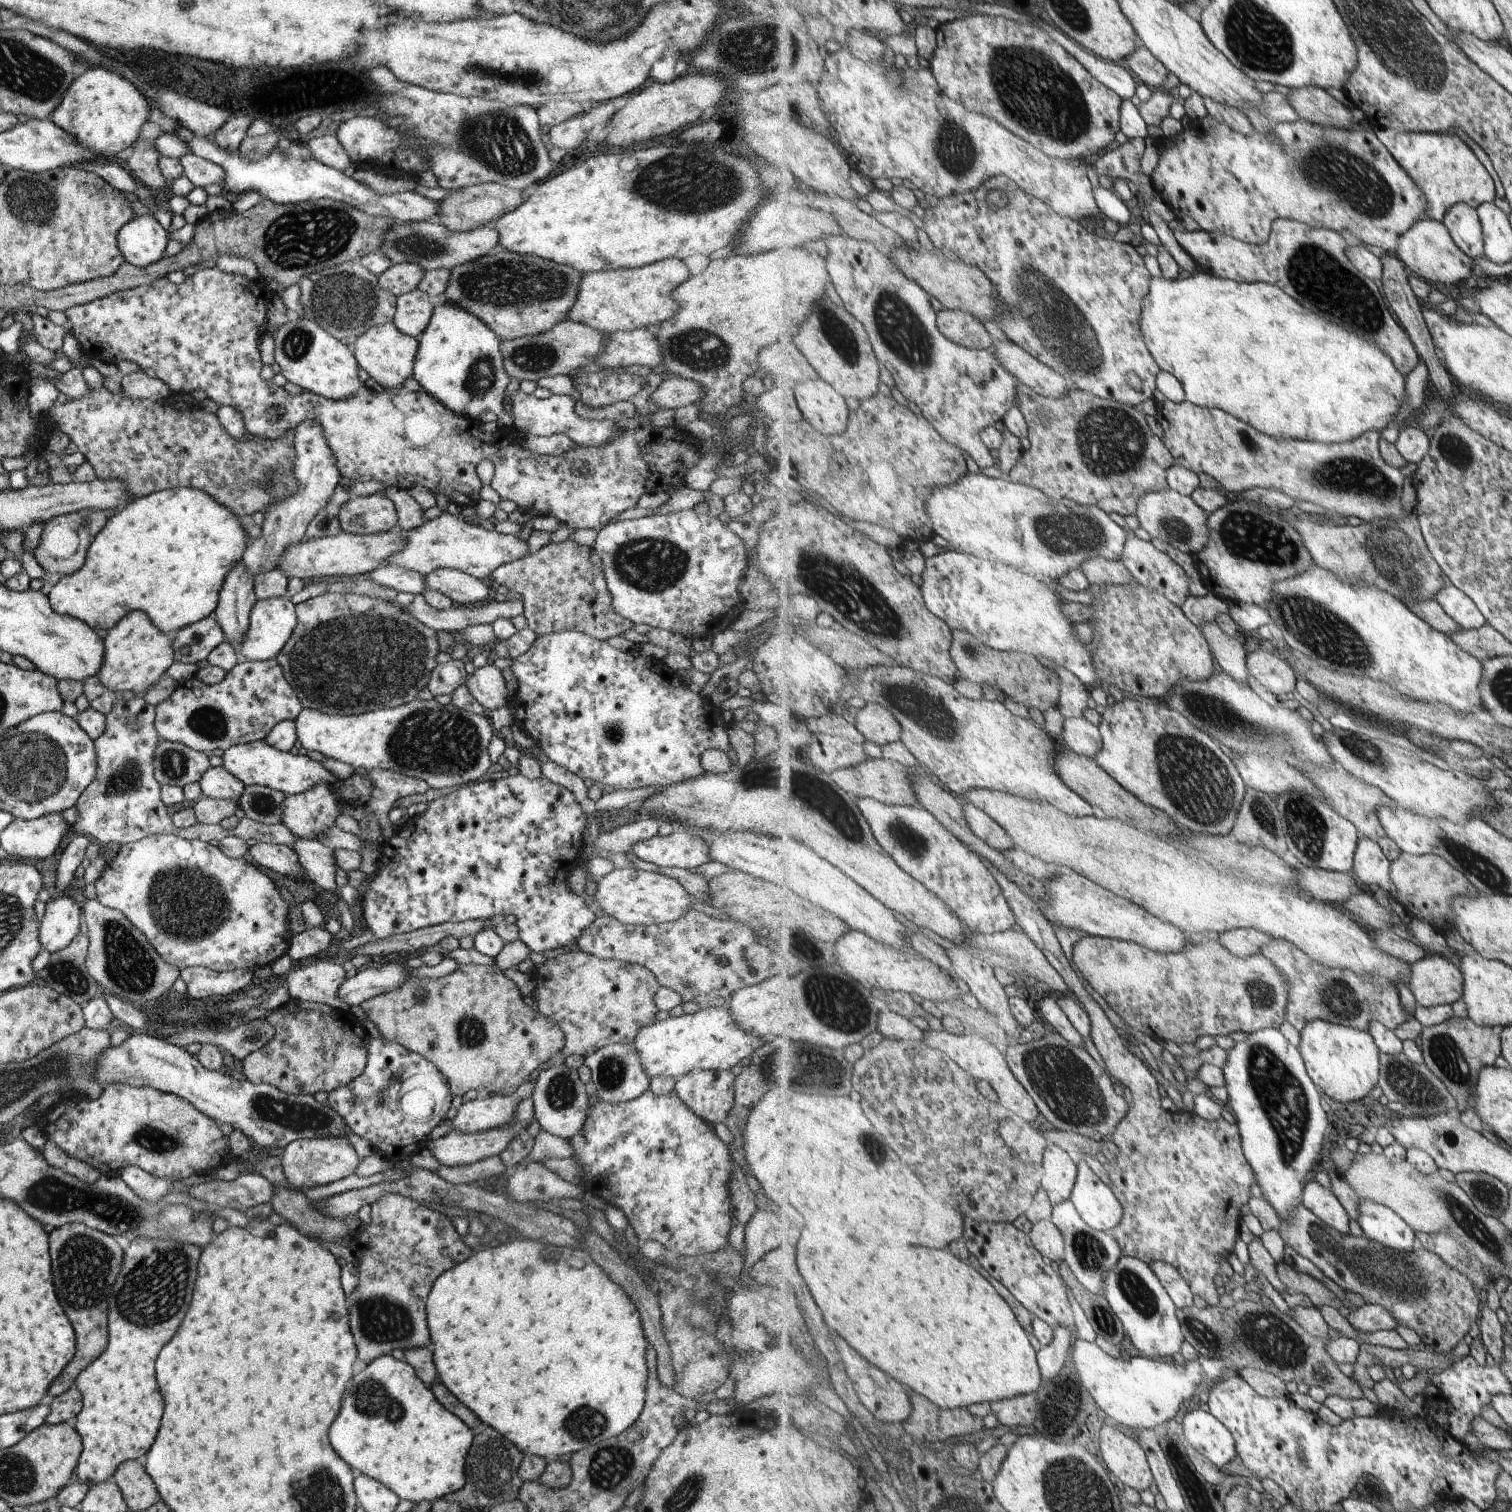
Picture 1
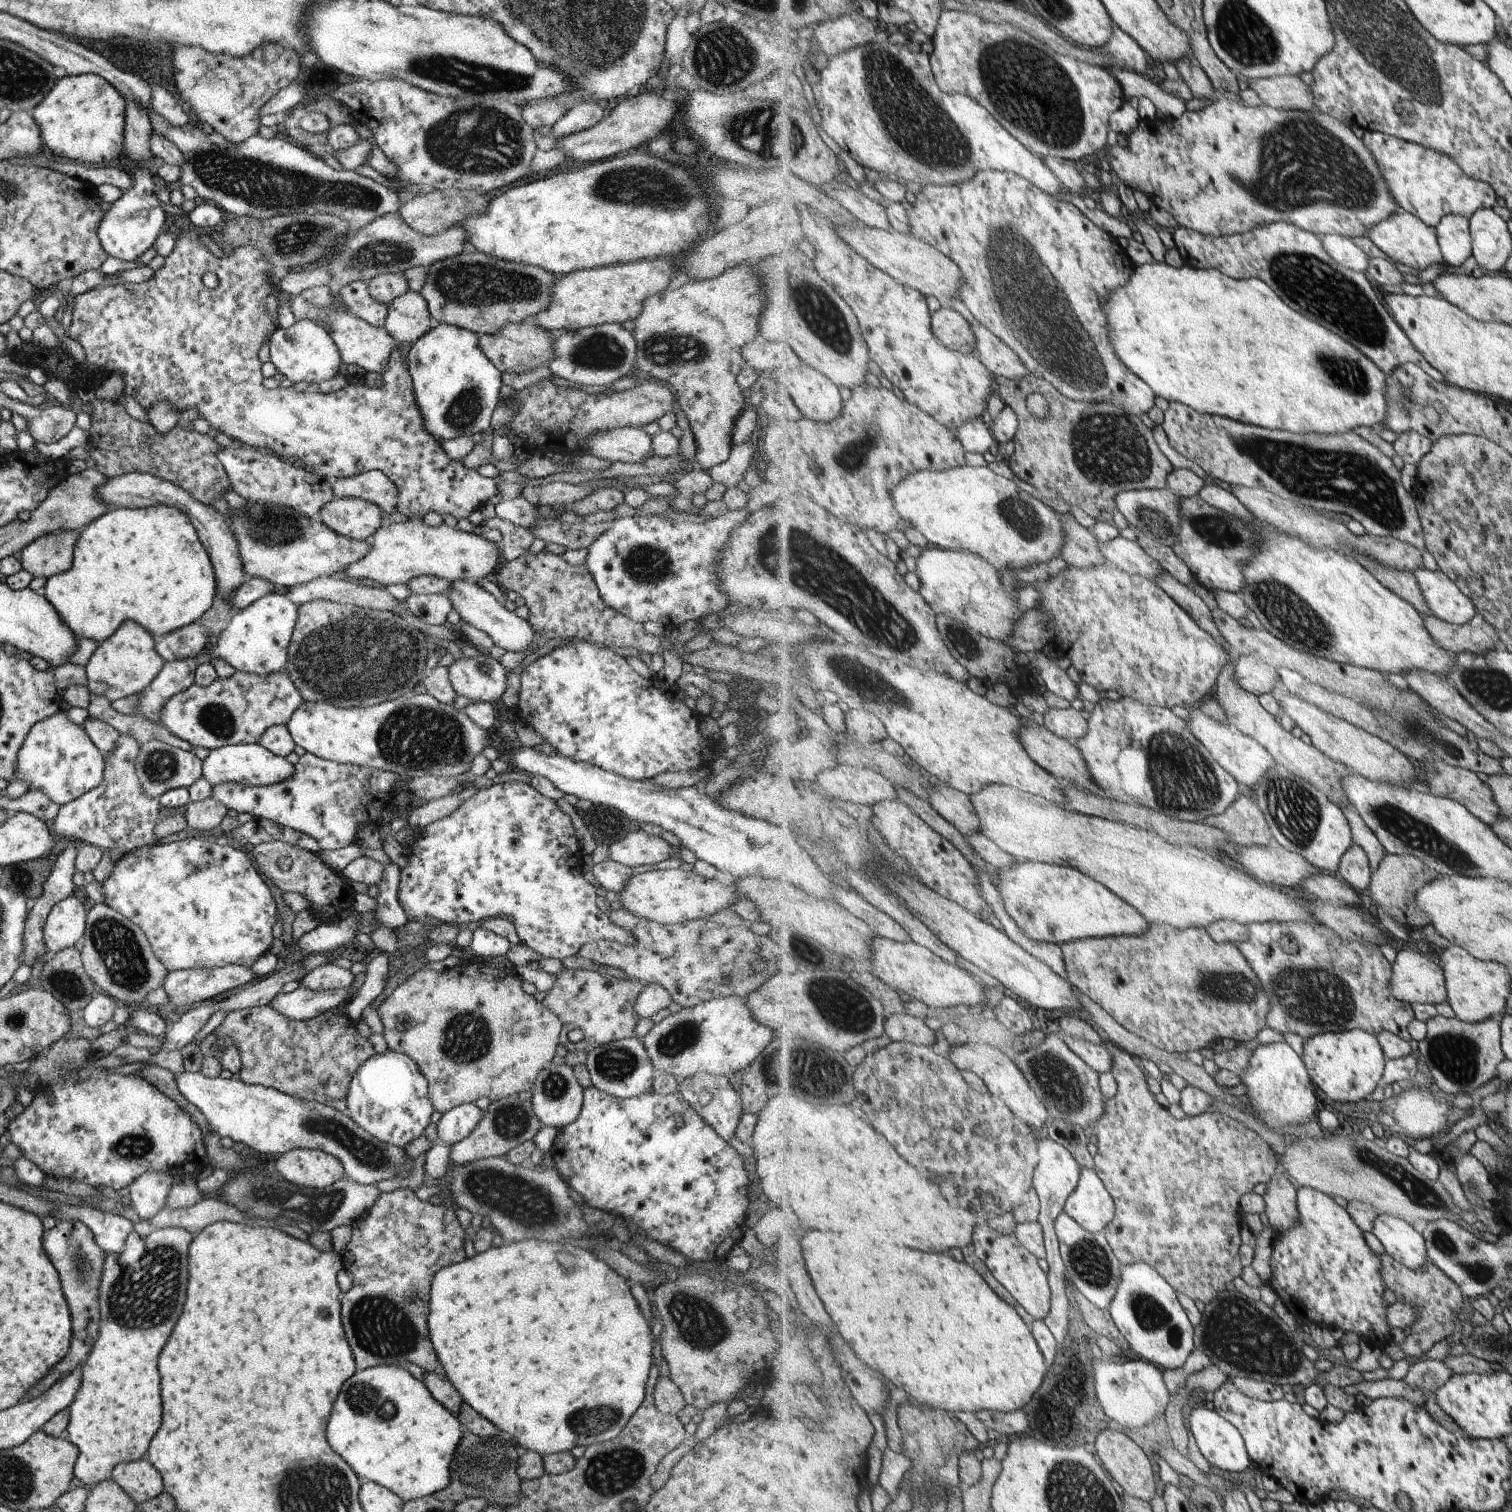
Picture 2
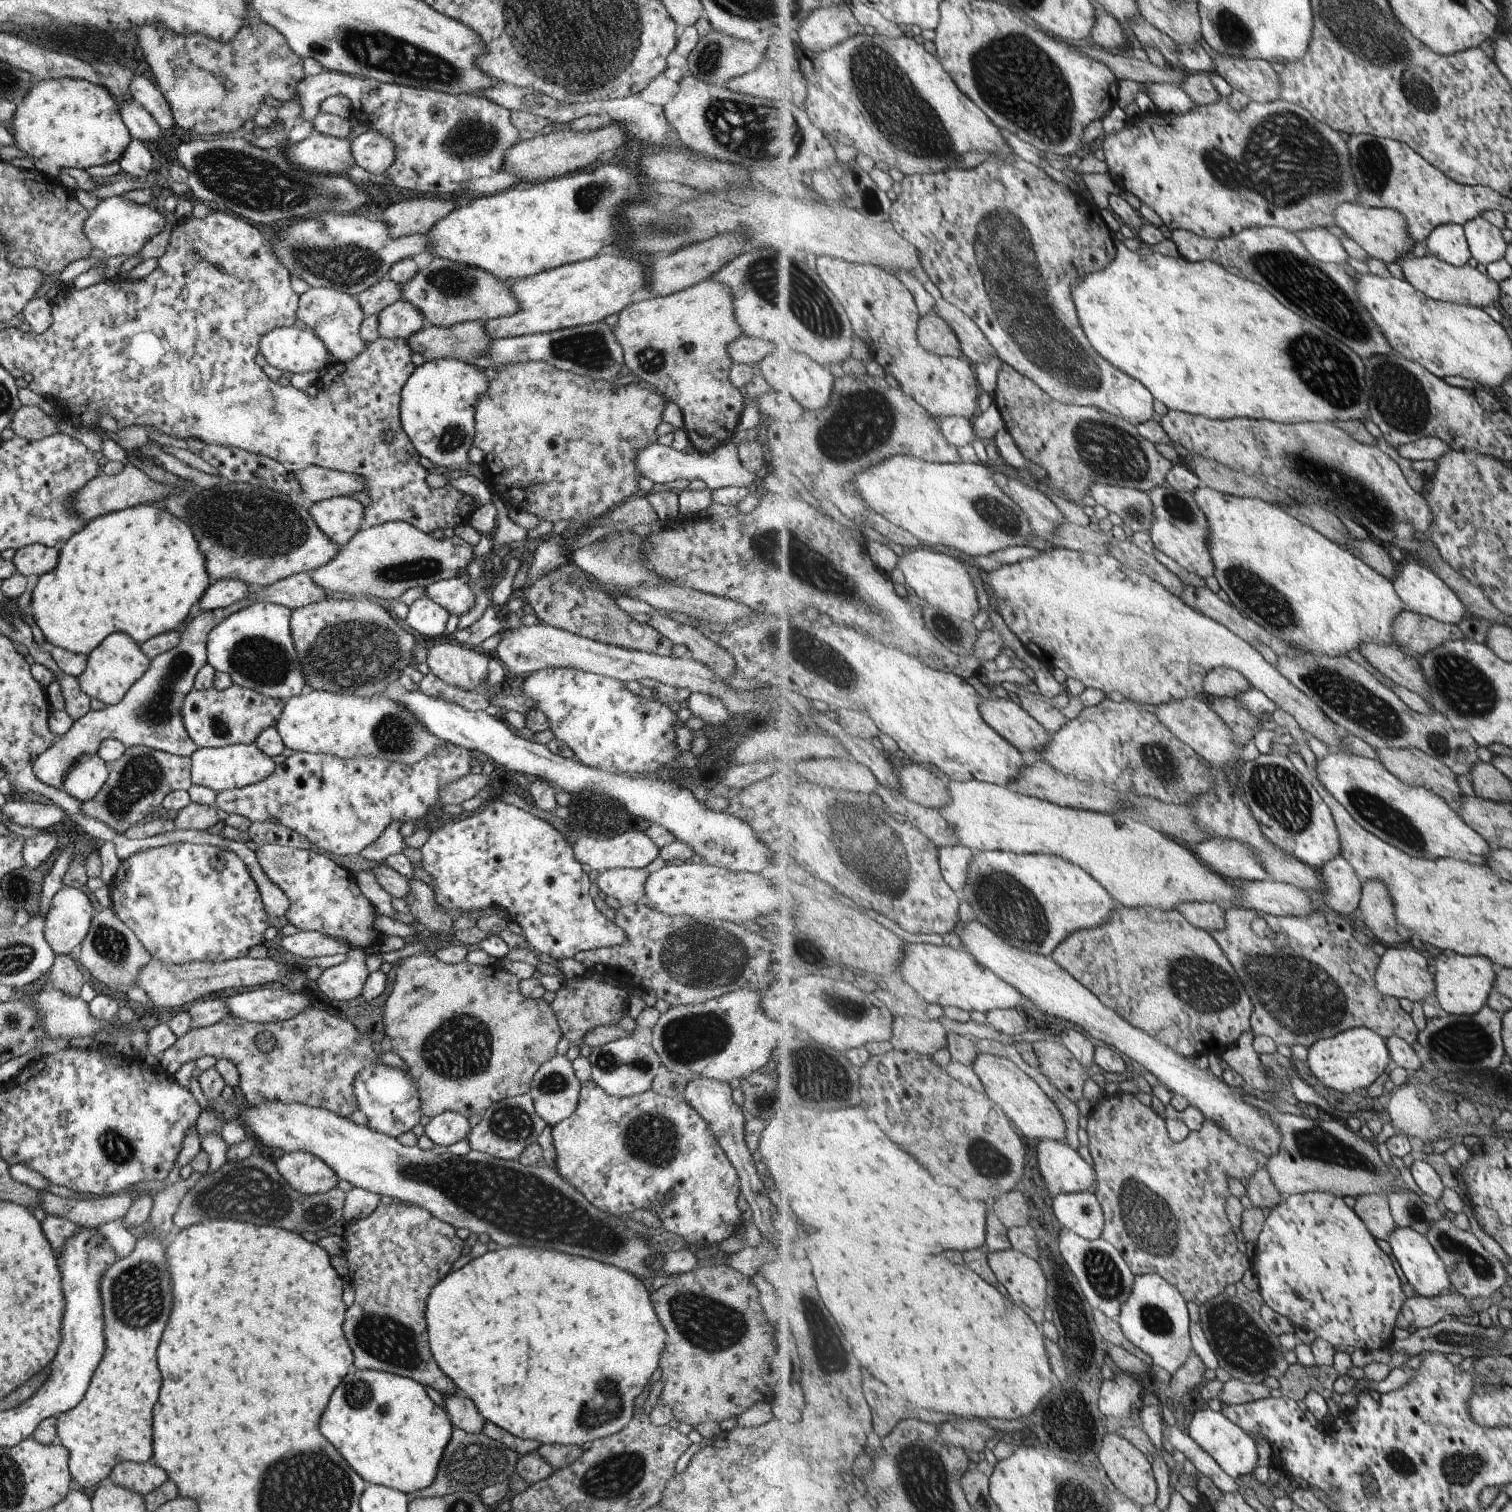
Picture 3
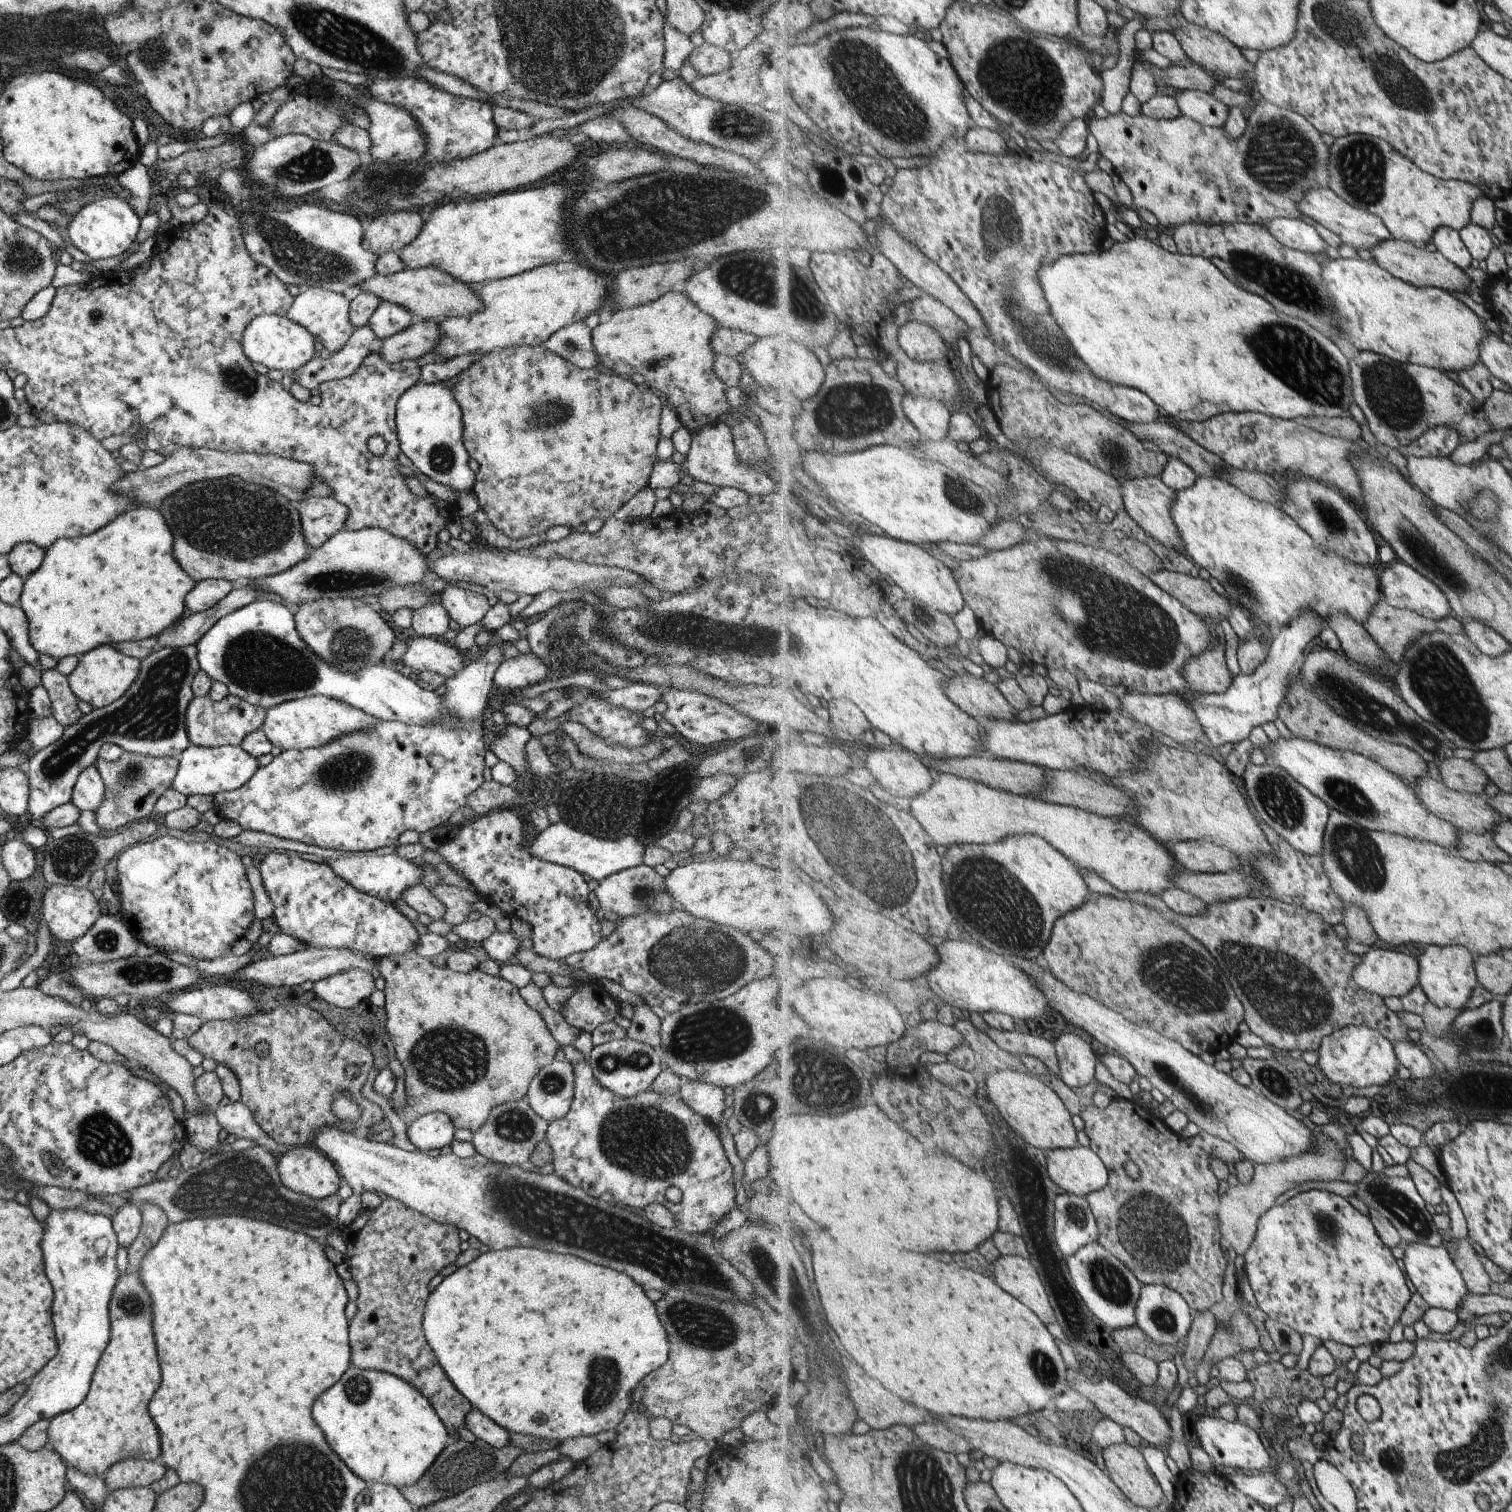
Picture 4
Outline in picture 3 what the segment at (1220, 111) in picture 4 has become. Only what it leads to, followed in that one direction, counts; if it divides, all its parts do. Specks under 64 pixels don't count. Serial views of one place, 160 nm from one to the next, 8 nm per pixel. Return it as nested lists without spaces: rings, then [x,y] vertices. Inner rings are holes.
[[[1142,83],[1145,94],[1151,98],[1158,111],[1162,114],[1179,114],[1193,110],[1198,104],[1180,88],[1179,84],[1173,83]]]

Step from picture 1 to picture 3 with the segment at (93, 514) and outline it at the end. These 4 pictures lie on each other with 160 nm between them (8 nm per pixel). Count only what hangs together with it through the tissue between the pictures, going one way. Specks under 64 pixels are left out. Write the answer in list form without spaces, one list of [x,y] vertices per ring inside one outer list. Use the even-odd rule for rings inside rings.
[[[39,543],[25,545],[15,551],[12,563],[16,572],[22,577],[40,577],[55,568],[58,561],[58,550],[59,548],[48,547]]]

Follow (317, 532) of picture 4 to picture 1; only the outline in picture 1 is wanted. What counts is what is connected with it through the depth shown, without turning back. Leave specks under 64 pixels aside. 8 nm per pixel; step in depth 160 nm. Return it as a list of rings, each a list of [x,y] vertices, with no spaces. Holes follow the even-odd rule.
[[[381,493],[366,497],[351,496],[339,507],[340,530],[352,535],[384,533],[396,528],[394,502]]]

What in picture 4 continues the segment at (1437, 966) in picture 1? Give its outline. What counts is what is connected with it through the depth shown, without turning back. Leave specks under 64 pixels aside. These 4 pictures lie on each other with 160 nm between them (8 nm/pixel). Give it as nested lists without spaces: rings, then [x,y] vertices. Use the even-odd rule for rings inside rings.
[[[1376,948],[1362,957],[1359,966],[1353,970],[1353,978],[1363,990],[1384,998],[1401,998],[1419,984],[1420,968],[1415,956],[1389,948]]]

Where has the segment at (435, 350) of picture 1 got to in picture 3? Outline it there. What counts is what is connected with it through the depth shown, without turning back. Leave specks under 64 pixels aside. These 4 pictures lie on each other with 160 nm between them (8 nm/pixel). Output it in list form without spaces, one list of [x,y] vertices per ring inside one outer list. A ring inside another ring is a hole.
[[[433,359],[414,367],[400,392],[400,425],[409,437],[417,456],[424,456],[436,466],[467,470],[475,477],[483,474],[469,466],[467,450],[474,437],[474,410],[479,395],[488,389],[488,380],[479,367],[461,359]]]

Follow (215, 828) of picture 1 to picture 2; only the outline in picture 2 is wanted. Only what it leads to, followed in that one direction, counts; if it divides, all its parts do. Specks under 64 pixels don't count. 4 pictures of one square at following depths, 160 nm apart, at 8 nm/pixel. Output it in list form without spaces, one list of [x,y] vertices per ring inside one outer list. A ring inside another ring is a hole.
[[[127,733],[119,735],[110,753],[104,757],[104,769],[102,779],[94,789],[84,792],[81,796],[62,804],[53,819],[50,833],[54,842],[59,838],[67,838],[72,841],[79,841],[79,844],[93,844],[102,852],[107,852],[111,848],[123,848],[123,850],[133,850],[143,845],[155,844],[158,836],[154,833],[154,826],[160,821],[158,799],[150,797],[141,786],[135,774],[135,757],[138,755],[141,744],[137,738]]]

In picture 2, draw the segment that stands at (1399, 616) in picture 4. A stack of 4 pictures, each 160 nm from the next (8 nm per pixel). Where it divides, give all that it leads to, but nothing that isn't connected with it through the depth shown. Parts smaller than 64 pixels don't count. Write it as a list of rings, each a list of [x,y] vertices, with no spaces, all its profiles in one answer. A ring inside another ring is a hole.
[[[1481,613],[1464,625],[1431,615],[1423,618],[1432,637],[1453,656],[1466,652],[1482,655],[1487,651],[1505,648],[1494,626]]]

